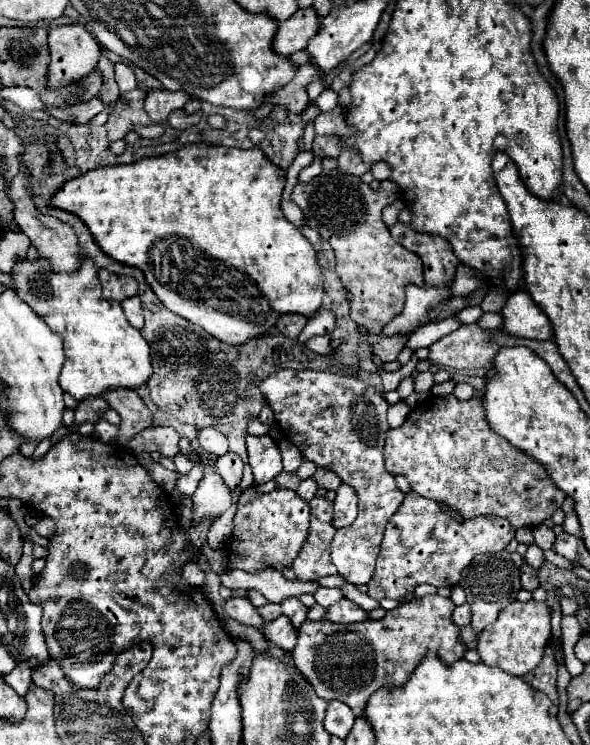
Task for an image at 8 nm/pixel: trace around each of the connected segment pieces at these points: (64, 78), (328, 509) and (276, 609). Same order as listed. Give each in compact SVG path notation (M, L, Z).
M62 25L48 31L48 51L50 51L50 63L48 63L46 87L60 89L60 87L72 87L82 79L86 79L92 71L96 71L102 47L82 25Z
M314 497L310 507L310 535L292 565L298 581L316 581L324 575L336 575L336 567L330 561L330 543L336 531L332 525L332 503L324 497Z
M268 603L268 605L264 605L264 607L258 607L258 613L260 613L260 617L262 617L264 621L272 621L272 619L276 619L276 617L282 615L280 605L276 605L276 603Z

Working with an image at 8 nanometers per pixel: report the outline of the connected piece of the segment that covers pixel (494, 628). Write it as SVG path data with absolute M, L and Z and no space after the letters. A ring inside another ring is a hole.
M512 601L504 607L494 623L490 623L478 637L478 655L486 665L498 665L512 675L526 675L542 661L550 637L550 607L544 601Z

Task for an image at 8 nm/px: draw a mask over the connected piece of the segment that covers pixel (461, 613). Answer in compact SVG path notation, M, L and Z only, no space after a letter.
M464 603L454 609L454 623L458 627L466 627L466 625L470 625L470 615L472 615L470 607L468 607L468 603Z

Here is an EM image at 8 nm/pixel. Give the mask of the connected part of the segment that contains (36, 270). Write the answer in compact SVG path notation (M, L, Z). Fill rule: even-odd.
M82 257L82 265L72 275L54 273L46 259L16 263L14 283L20 299L24 299L48 327L64 341L66 361L62 365L60 385L64 393L76 401L100 397L112 389L138 389L152 375L148 343L124 317L120 303L102 301L98 273L90 257Z

